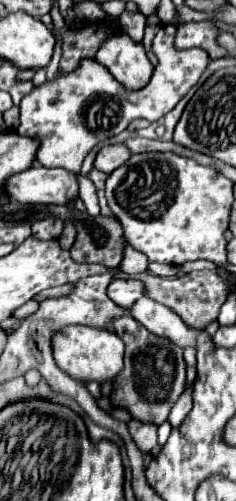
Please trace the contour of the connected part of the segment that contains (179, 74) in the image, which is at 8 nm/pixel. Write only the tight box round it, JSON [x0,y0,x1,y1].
[16,24,210,214]

